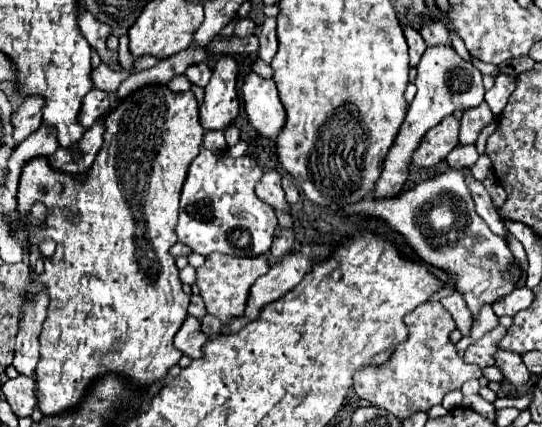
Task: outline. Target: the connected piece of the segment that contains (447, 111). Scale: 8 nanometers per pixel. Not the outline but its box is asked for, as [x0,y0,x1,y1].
[373,45,483,199]

